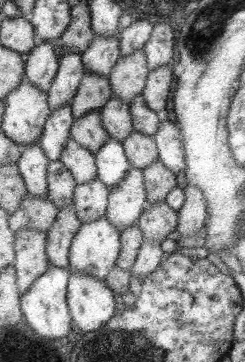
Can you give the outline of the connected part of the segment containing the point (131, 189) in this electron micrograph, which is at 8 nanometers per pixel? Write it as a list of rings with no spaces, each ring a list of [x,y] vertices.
[[[132,166],[129,175],[110,190],[105,216],[120,232],[136,223],[151,206],[142,168]]]

